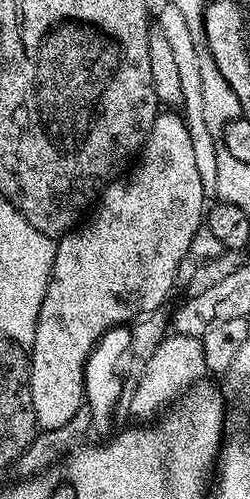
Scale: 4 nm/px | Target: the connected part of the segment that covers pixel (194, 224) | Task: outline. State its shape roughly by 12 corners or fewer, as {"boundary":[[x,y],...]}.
{"boundary":[[160,111],[95,218],[58,238],[29,347],[40,430],[87,357],[164,304],[204,224],[186,120]]}

